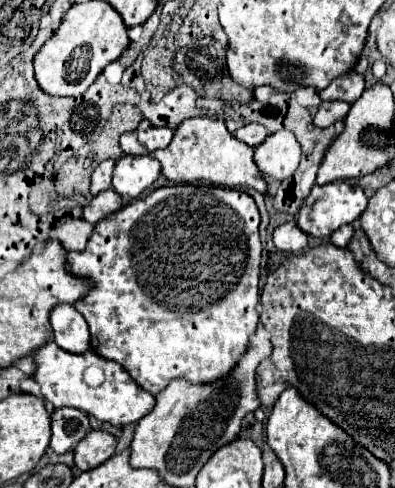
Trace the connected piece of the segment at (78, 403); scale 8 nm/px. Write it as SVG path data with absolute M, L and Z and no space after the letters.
M49 342L33 354L33 362L35 372L31 378L39 384L43 398L55 408L71 406L95 416L101 422L125 426L141 420L155 406L153 394L137 386L137 382L123 370L123 366L97 356L91 350L85 354L71 354L61 350L55 342Z

